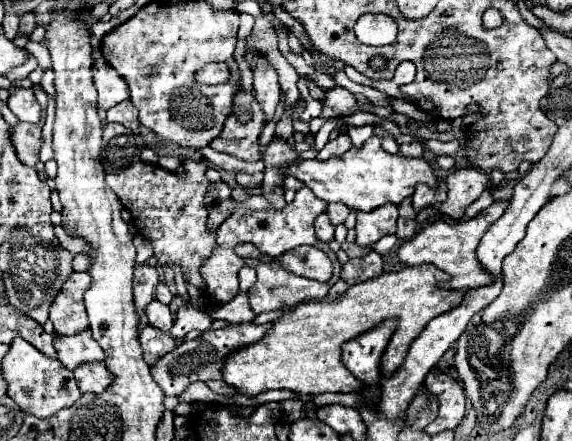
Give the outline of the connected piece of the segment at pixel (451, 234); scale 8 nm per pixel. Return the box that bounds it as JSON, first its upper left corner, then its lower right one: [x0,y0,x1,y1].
[397,201,509,291]

